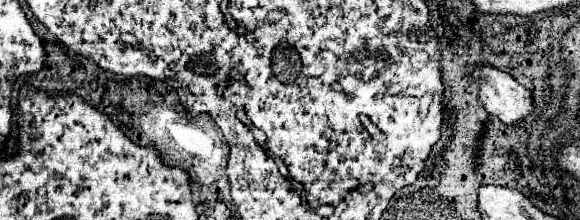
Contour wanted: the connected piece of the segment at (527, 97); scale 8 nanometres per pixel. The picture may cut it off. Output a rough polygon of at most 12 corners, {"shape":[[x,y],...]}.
{"shape":[[474,66],[480,104],[504,124],[532,112],[532,94],[494,66]]}

